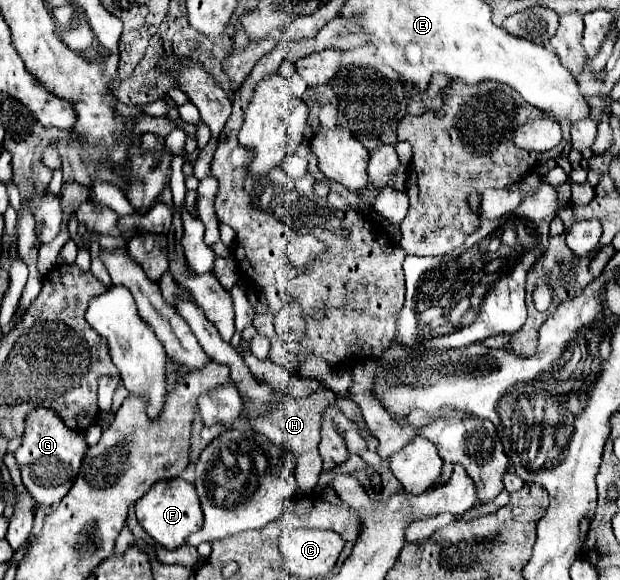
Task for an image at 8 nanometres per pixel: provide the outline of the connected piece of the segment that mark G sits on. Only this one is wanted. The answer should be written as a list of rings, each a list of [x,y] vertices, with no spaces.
[[[39,407],[39,411],[31,411],[23,435],[21,479],[39,505],[45,507],[57,505],[69,493],[69,489],[77,479],[85,451],[87,451],[87,443],[83,433],[67,429],[53,411],[43,411],[43,407]]]

